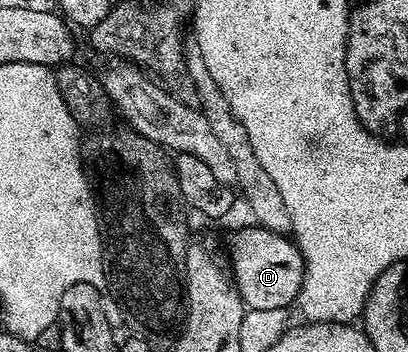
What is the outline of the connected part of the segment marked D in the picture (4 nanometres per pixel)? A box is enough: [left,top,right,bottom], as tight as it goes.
[229,224,305,310]

